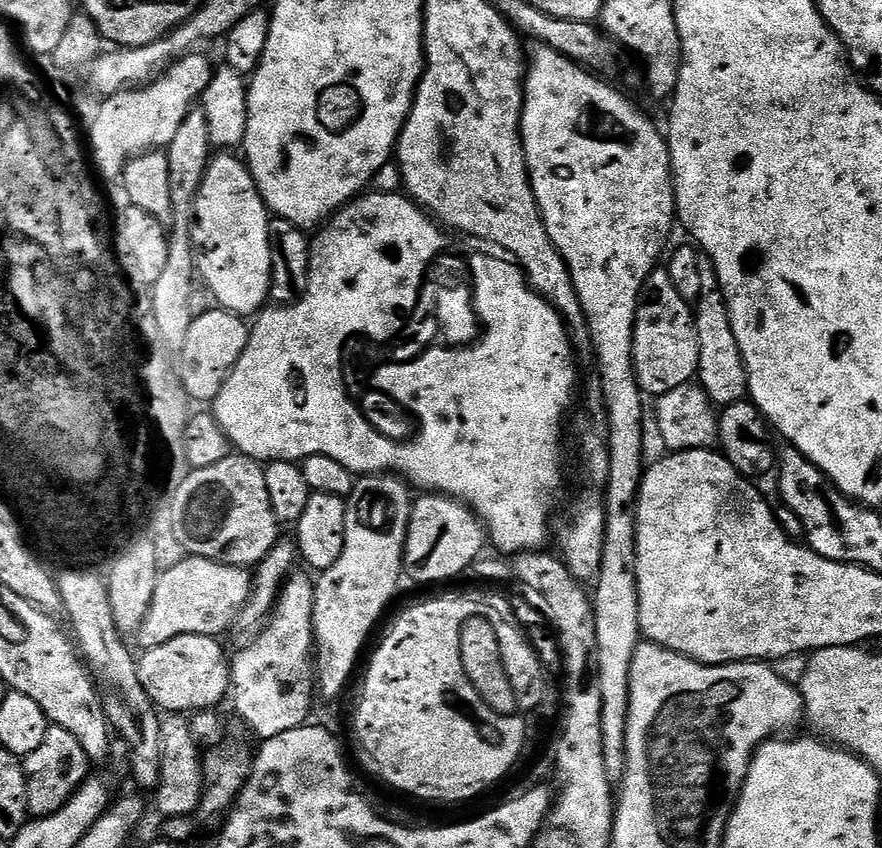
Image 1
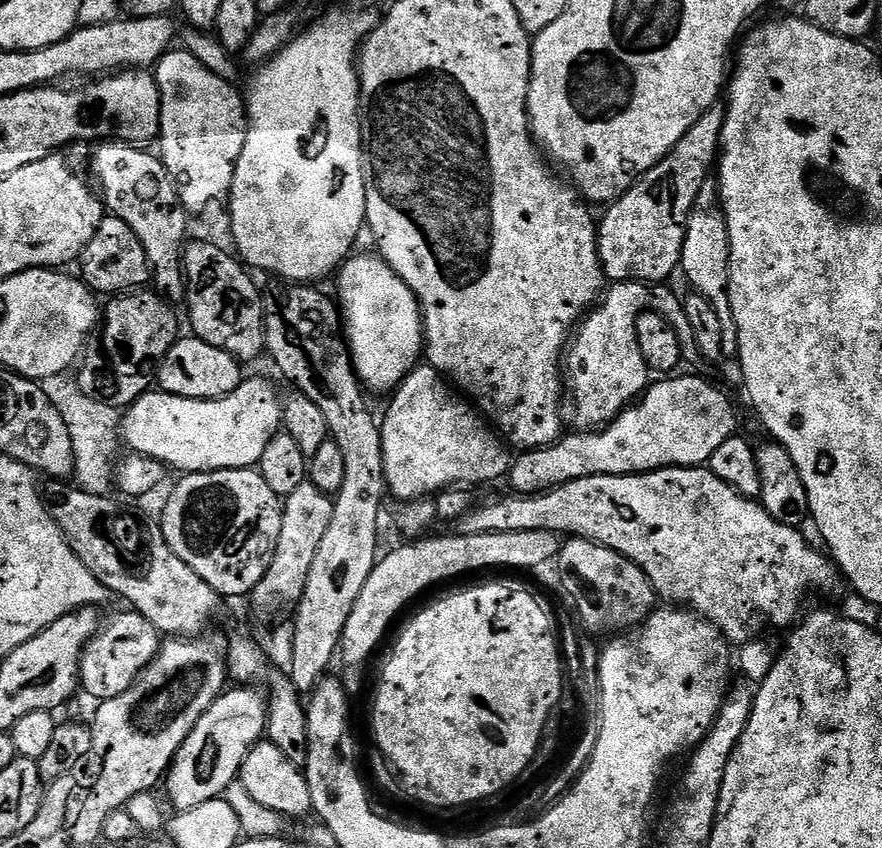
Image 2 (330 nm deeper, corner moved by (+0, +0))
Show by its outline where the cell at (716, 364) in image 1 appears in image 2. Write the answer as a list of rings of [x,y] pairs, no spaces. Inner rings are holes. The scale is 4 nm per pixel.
[[[709,178],[702,182],[702,190],[698,190],[698,198],[694,198],[694,206],[688,215],[688,225],[686,226],[686,238],[682,242],[682,254],[680,255],[679,271],[684,272],[684,276],[688,279],[688,284],[693,293],[702,298],[706,298],[706,302],[710,302],[710,306],[714,306],[714,314],[718,318],[718,322],[722,329],[722,357],[735,357],[740,351],[738,346],[738,330],[734,322],[734,314],[730,306],[730,298],[728,297],[728,271],[730,270],[730,234],[728,233],[728,223],[724,217],[724,205],[720,202],[720,186],[715,179]]]

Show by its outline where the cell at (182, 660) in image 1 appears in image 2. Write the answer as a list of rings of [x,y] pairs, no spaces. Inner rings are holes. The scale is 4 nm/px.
[[[127,610],[121,616],[105,623],[100,631],[84,647],[80,656],[80,683],[96,699],[103,702],[110,698],[118,698],[132,683],[139,678],[142,669],[156,656],[162,643],[162,633],[142,614],[135,610]]]

